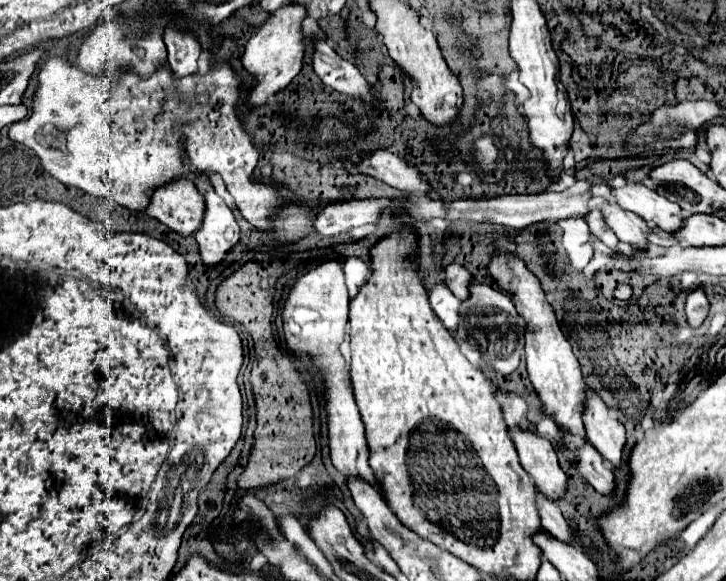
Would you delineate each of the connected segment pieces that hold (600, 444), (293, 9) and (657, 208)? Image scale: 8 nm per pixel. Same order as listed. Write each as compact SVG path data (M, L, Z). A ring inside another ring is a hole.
M587 391L587 407L585 407L585 431L587 441L607 459L615 469L623 465L623 447L625 447L625 427L611 417L609 407L601 401L595 391Z
M285 5L277 9L277 13L271 13L267 21L261 23L255 35L249 39L241 63L255 77L255 87L249 89L249 97L247 97L251 109L265 105L265 101L271 95L285 89L291 83L291 79L301 71L303 55L305 55L305 33L303 33L305 17L307 15L303 5Z
M627 183L625 189L613 189L613 195L623 209L633 211L667 233L675 233L685 221L685 213L679 205L673 205L667 197L661 197L641 183Z

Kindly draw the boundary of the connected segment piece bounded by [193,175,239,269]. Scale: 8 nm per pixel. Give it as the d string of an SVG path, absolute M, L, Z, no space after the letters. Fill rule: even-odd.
M197 175L195 181L199 191L205 191L205 217L201 229L195 233L199 255L205 267L213 269L225 261L225 255L239 243L239 225L233 211L213 191L205 175Z

